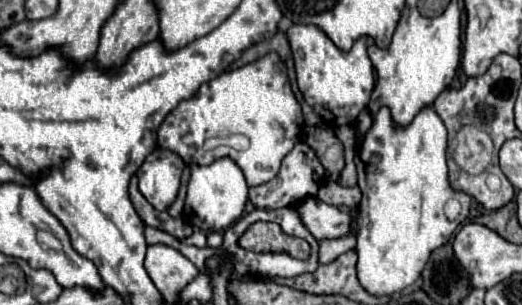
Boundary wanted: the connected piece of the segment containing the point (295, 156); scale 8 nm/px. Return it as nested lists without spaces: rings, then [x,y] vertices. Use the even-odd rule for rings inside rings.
[[[297,143],[291,153],[283,159],[283,165],[281,165],[281,171],[277,173],[275,179],[263,183],[263,185],[255,185],[255,187],[249,187],[249,199],[255,207],[259,209],[281,209],[281,207],[291,207],[291,205],[297,205],[301,199],[305,199],[307,195],[315,197],[317,195],[317,189],[321,187],[323,183],[323,177],[325,177],[325,171],[323,171],[323,165],[321,161],[317,159],[315,151],[307,145],[307,143]]]

